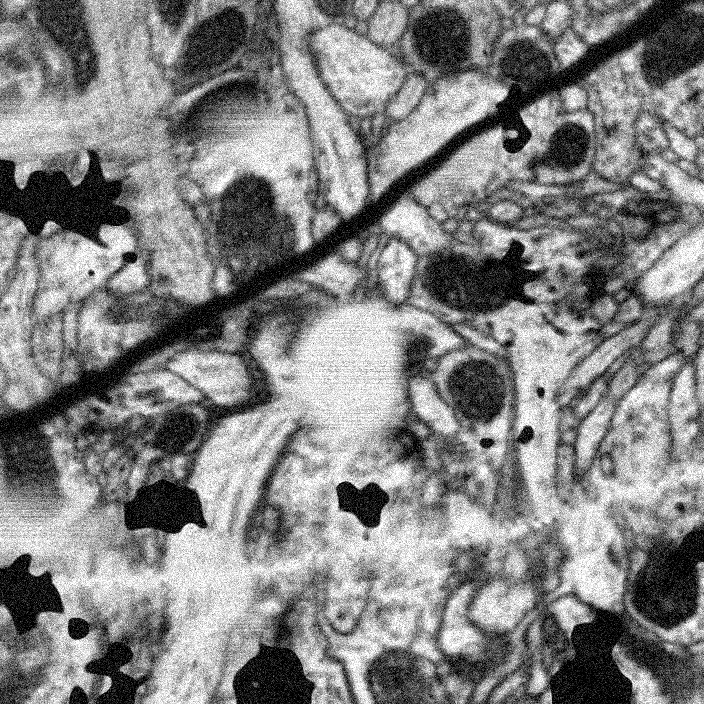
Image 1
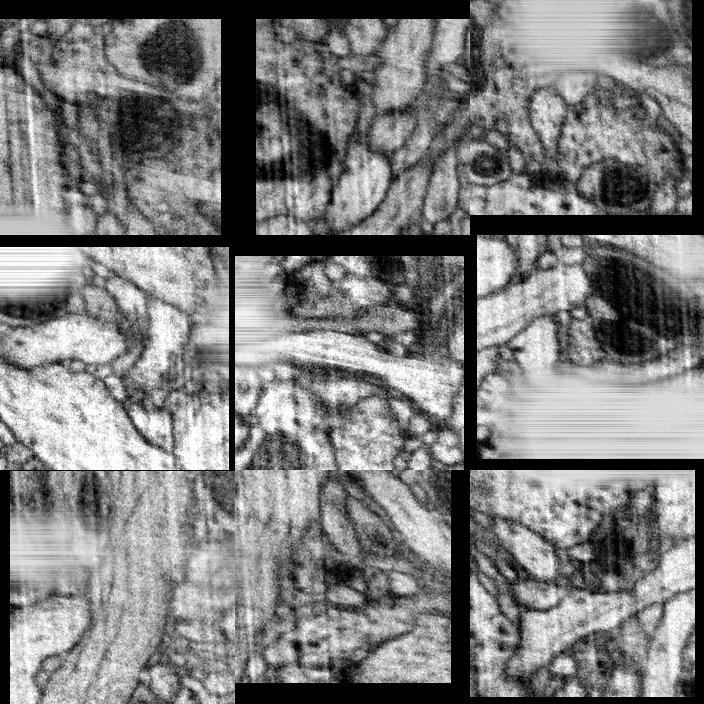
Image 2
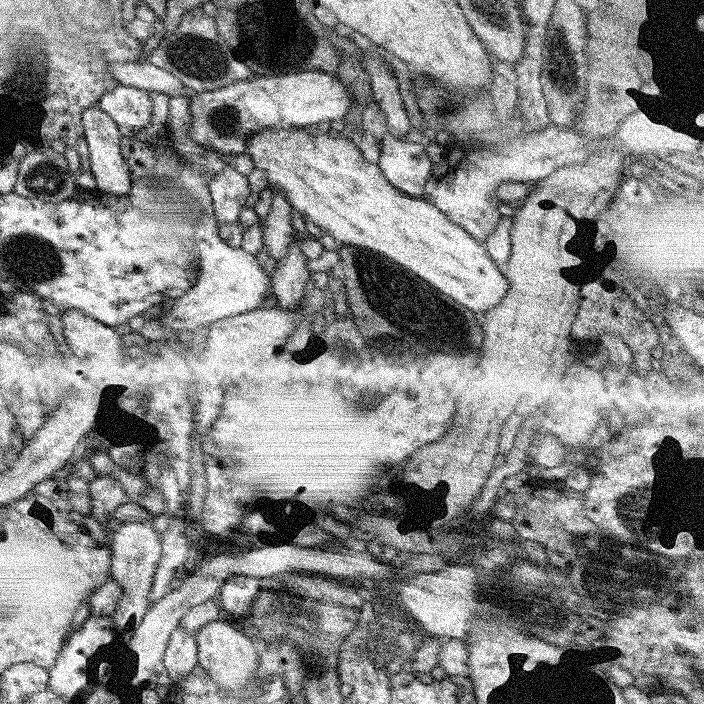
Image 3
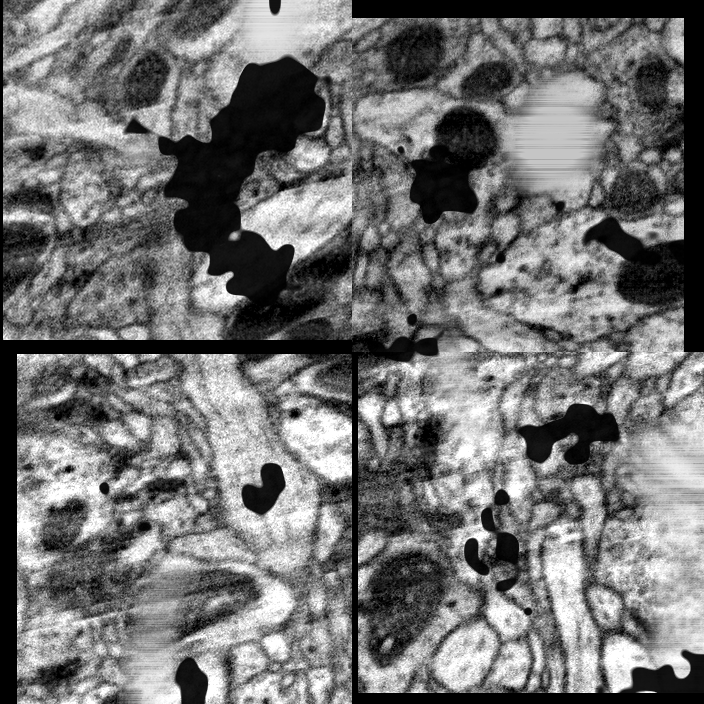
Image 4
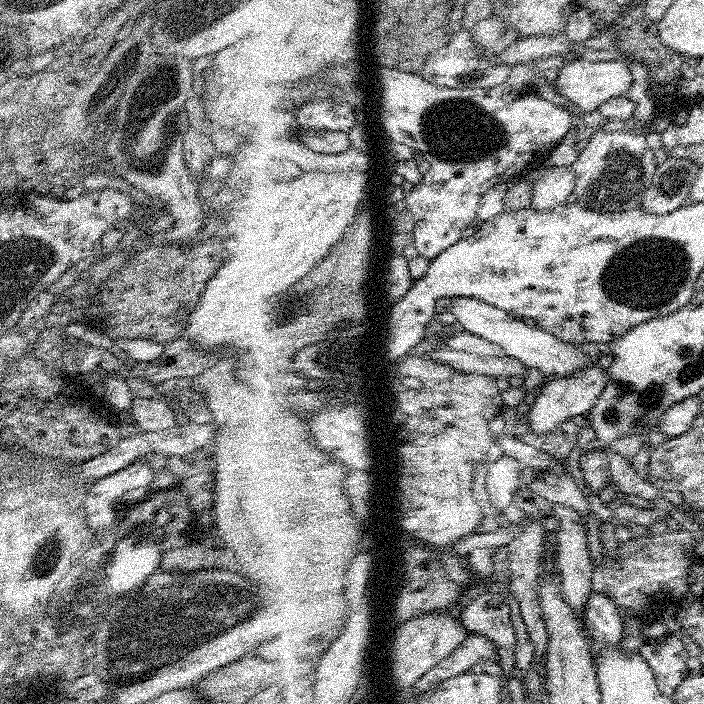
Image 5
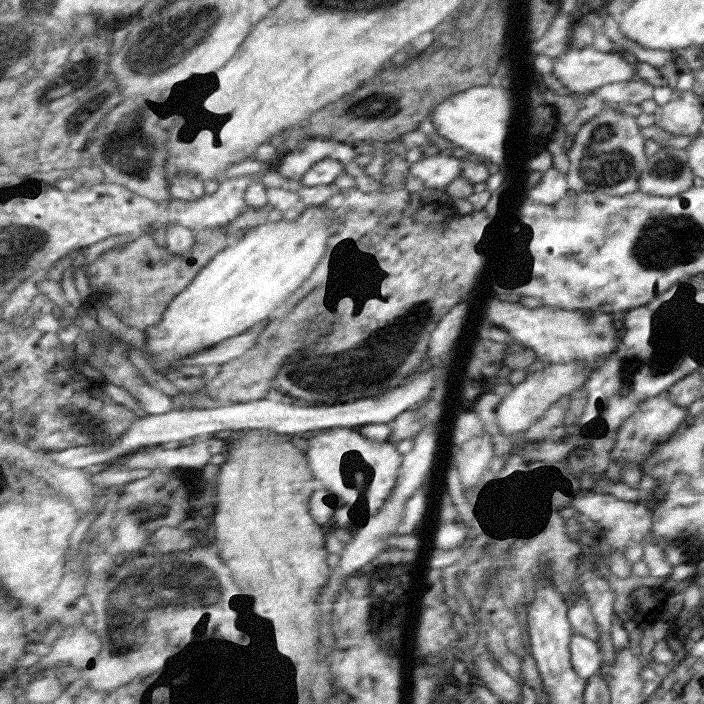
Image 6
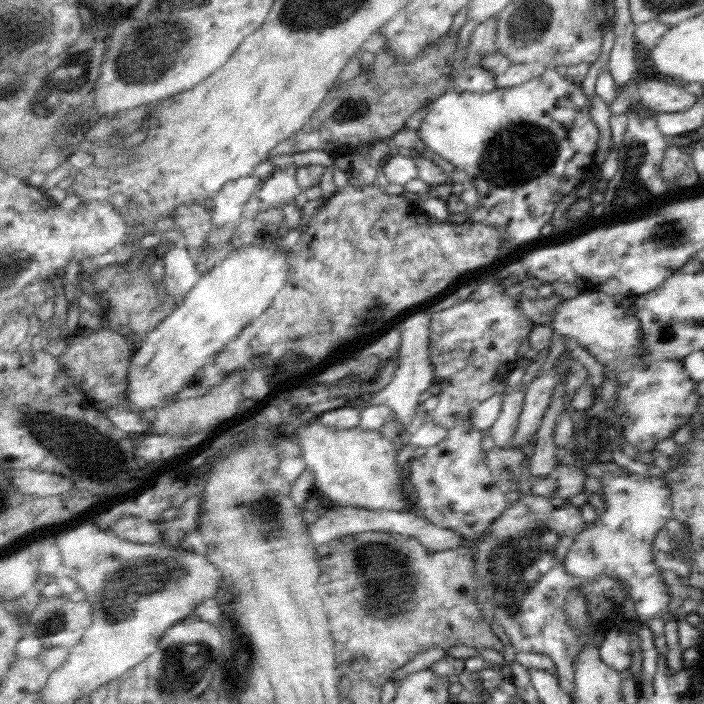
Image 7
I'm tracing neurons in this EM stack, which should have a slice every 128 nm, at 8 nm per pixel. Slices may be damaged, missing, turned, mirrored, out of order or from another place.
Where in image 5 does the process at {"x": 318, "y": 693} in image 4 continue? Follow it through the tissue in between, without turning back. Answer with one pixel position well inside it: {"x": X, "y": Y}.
{"x": 341, "y": 671}

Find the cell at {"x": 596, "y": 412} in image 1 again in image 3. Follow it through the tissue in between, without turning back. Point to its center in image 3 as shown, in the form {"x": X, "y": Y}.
{"x": 106, "y": 495}

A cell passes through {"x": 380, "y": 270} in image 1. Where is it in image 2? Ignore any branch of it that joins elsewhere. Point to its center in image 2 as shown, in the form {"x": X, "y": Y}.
{"x": 535, "y": 349}

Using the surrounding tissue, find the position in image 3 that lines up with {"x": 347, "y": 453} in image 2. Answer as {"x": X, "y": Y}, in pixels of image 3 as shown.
{"x": 345, "y": 666}

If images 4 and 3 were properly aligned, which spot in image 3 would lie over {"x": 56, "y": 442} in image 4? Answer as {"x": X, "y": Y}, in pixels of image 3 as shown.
{"x": 655, "y": 438}

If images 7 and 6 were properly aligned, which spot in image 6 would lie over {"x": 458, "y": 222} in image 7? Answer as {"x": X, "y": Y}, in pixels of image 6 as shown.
{"x": 484, "y": 208}

